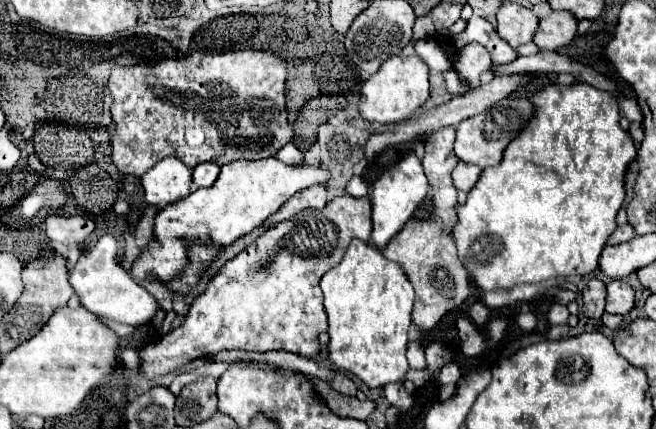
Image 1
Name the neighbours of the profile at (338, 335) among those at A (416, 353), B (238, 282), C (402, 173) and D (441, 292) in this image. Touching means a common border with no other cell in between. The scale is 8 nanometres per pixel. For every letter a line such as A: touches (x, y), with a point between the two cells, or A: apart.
A: touches (406, 356)
B: touches (331, 268)
C: touches (376, 246)
D: touches (406, 278)

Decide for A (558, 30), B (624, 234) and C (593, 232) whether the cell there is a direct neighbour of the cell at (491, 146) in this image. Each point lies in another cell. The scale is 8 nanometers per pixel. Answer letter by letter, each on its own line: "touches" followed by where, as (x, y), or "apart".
A: apart
B: apart
C: touches (515, 136)

